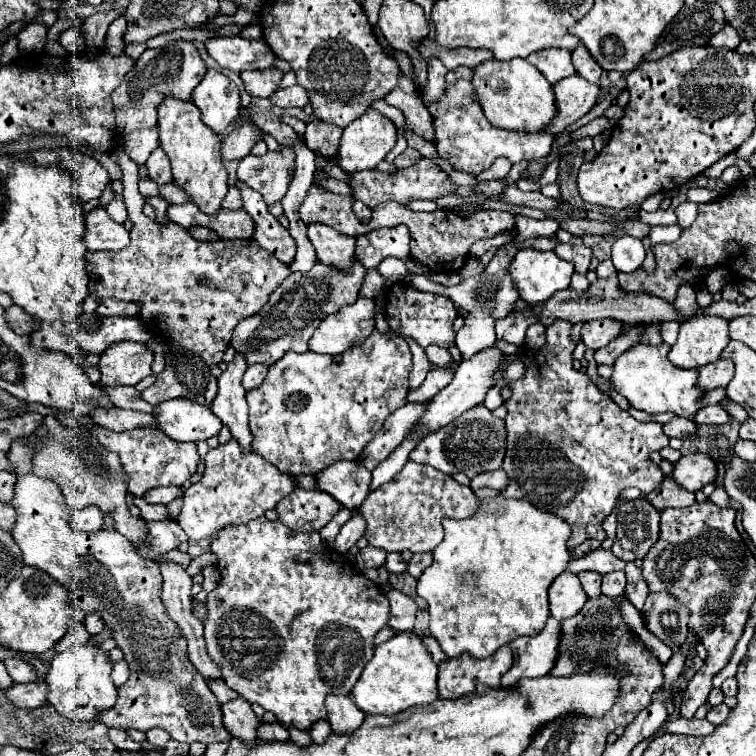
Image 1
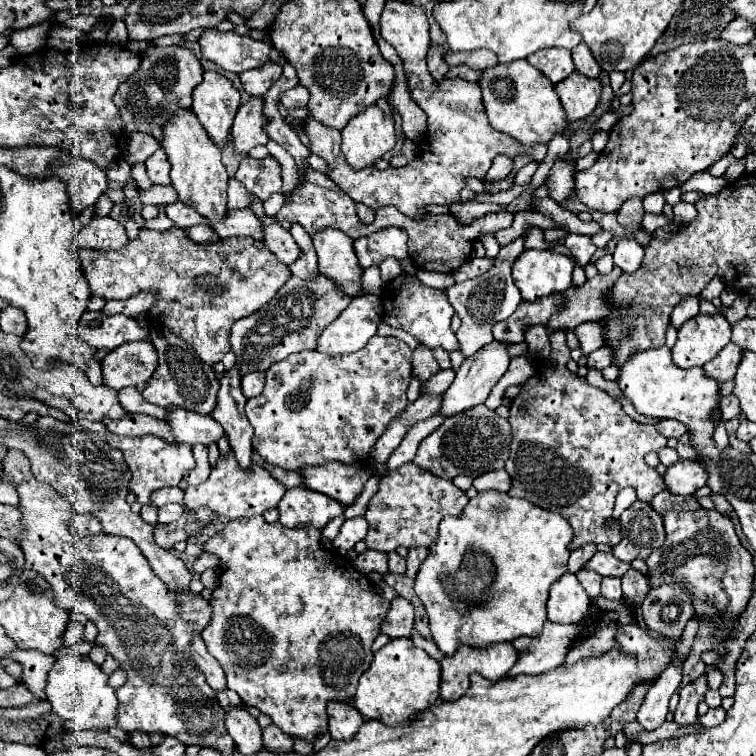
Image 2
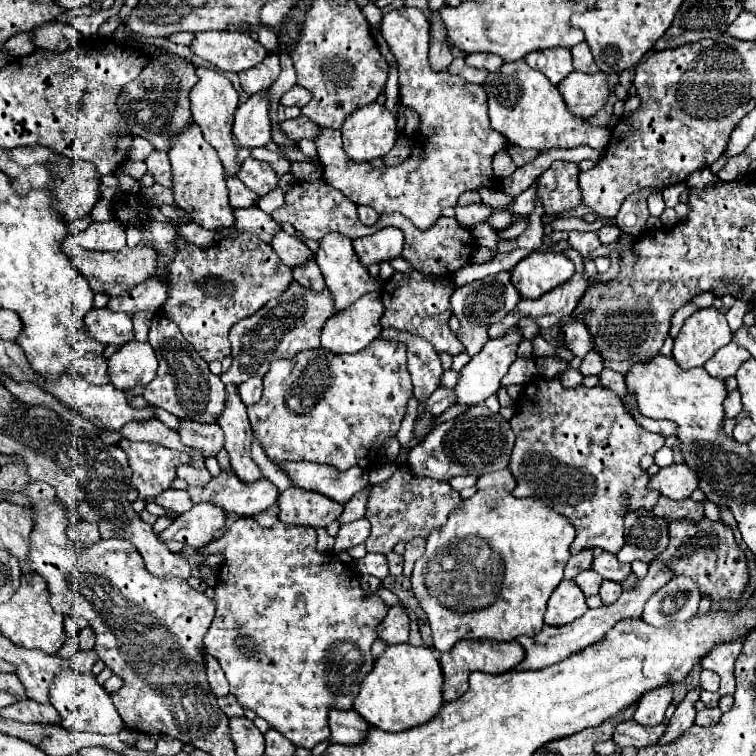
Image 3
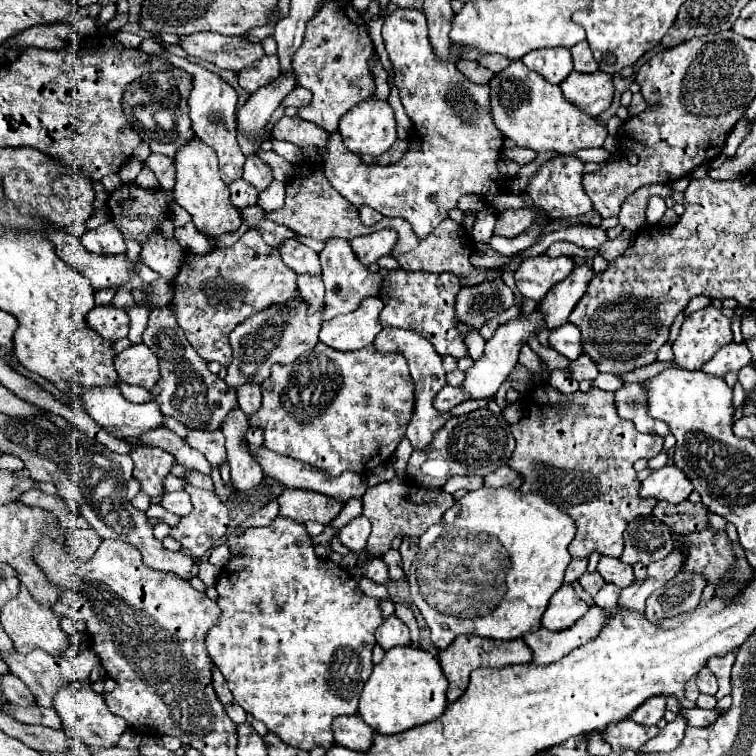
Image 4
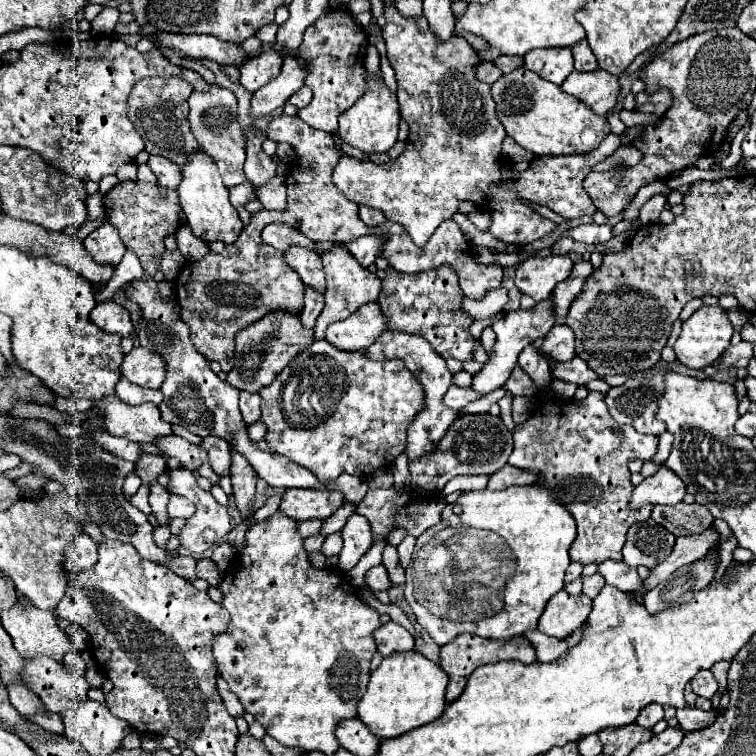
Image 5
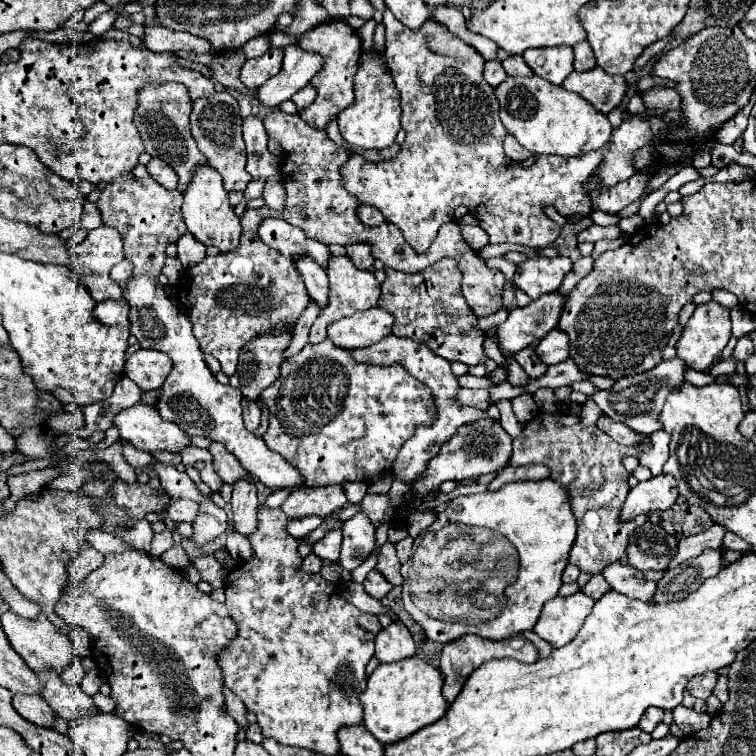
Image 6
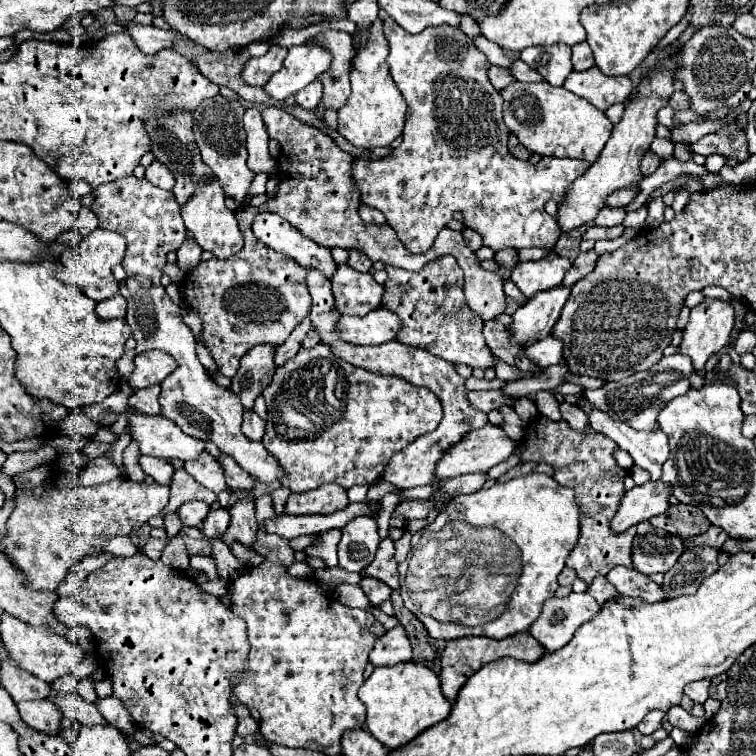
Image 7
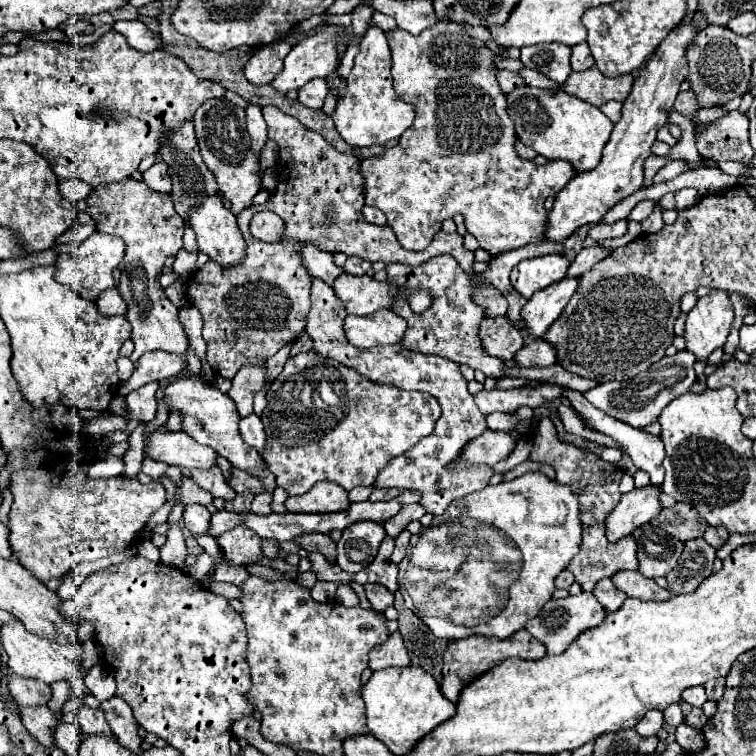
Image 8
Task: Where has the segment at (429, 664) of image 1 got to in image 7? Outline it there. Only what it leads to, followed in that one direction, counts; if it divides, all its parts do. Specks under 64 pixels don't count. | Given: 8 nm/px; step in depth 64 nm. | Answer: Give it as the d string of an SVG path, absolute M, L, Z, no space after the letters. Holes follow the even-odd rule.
M414 662L374 668L370 678L358 690L358 698L366 704L368 732L390 750L406 746L418 734L448 718L452 710L452 704L440 692L438 676L424 664Z

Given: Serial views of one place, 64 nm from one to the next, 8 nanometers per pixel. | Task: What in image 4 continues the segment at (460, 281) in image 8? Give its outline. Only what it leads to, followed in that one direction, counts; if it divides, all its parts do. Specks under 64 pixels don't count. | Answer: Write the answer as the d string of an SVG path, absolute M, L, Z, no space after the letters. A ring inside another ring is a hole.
M390 270L384 278L378 298L384 302L384 310L380 312L380 322L392 328L414 330L424 334L436 348L440 356L464 358L468 356L464 334L458 332L458 316L456 316L456 296L460 292L460 280L456 274L430 274L430 272L406 272L406 270Z

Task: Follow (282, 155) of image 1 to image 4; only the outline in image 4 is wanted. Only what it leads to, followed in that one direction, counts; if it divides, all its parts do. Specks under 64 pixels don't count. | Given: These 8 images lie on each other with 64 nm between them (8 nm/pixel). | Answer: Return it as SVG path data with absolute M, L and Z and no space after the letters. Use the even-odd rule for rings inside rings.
M250 154L244 164L244 176L246 182L250 182L256 190L264 190L274 178L272 178L272 168L258 158L258 154Z

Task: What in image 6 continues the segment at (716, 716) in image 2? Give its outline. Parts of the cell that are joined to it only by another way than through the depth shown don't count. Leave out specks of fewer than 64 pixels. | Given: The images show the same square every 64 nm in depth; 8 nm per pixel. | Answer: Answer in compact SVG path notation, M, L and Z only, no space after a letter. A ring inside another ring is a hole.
M676 706L674 710L672 710L672 716L674 716L674 724L686 734L686 736L690 736L690 734L696 734L698 730L702 730L702 728L706 728L708 724L710 724L710 714L698 714L698 712L694 712L694 710L688 710L688 708L684 708L684 706Z

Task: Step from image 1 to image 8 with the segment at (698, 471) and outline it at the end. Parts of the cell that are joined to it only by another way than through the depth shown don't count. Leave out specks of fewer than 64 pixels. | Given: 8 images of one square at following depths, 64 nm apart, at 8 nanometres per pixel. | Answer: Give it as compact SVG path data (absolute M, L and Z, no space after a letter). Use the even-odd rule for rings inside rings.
M654 486L634 488L632 492L622 494L616 508L606 516L608 542L616 542L648 524L662 510L658 496L660 490Z

